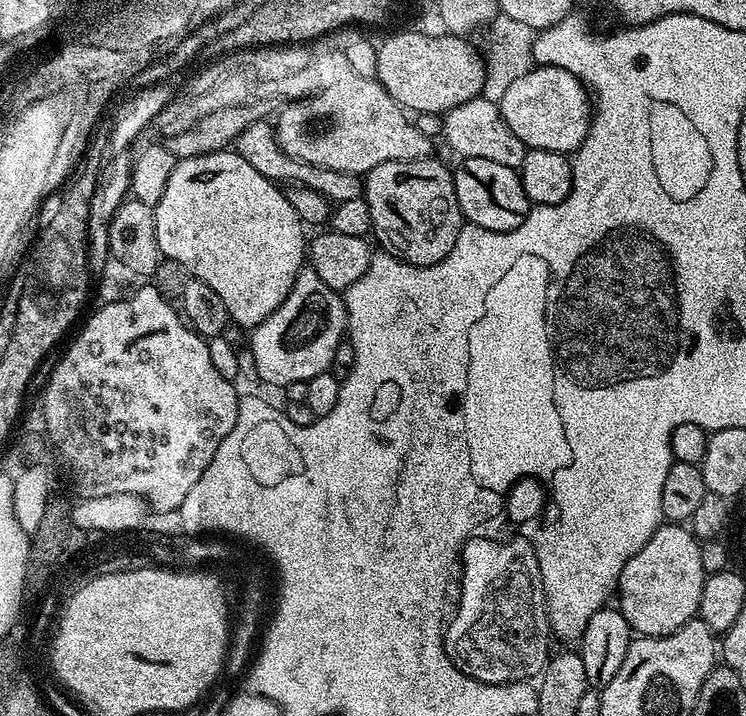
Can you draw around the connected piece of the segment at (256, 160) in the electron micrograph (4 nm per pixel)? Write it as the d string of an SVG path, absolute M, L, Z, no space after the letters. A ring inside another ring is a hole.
M257 118L250 126L246 126L242 134L238 134L234 150L239 156L246 158L246 162L250 162L250 166L254 166L258 174L262 174L267 180L272 180L281 186L301 184L310 190L318 190L330 202L336 204L346 202L346 198L358 198L362 195L362 180L359 175L330 170L313 164L303 164L301 160L294 158L286 150L282 150L276 137L276 130L267 119Z

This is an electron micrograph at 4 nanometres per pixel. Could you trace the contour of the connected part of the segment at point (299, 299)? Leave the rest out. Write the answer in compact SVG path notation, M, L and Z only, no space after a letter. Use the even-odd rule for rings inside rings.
M305 266L296 275L294 286L290 290L290 294L286 294L282 306L278 306L278 310L274 310L274 314L270 314L261 324L251 329L252 364L256 367L257 374L266 383L273 384L276 390L284 389L290 382L308 381L310 378L314 378L314 374L329 371L335 351L345 340L347 331L348 315L343 295L330 286L326 286L326 282L322 282L322 278L318 278L318 274L311 266Z

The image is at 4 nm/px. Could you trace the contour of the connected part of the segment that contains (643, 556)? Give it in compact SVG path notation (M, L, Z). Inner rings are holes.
M664 522L650 542L646 542L630 562L626 562L618 585L618 607L633 633L669 636L699 613L706 575L700 546L701 541L687 527L676 522Z

